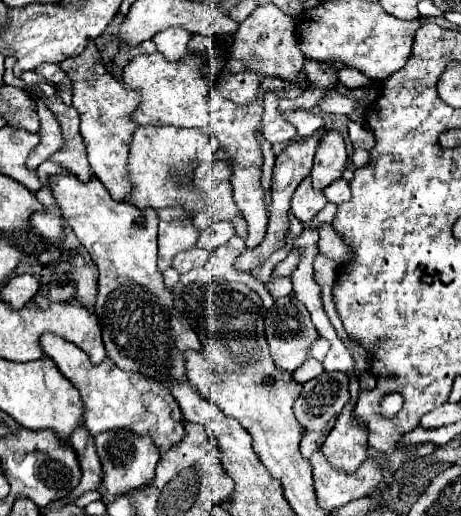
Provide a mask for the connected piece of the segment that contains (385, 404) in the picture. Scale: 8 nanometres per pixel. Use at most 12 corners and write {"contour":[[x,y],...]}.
{"contour":[[389,393],[381,401],[381,412],[392,417],[403,407],[400,393]]}

